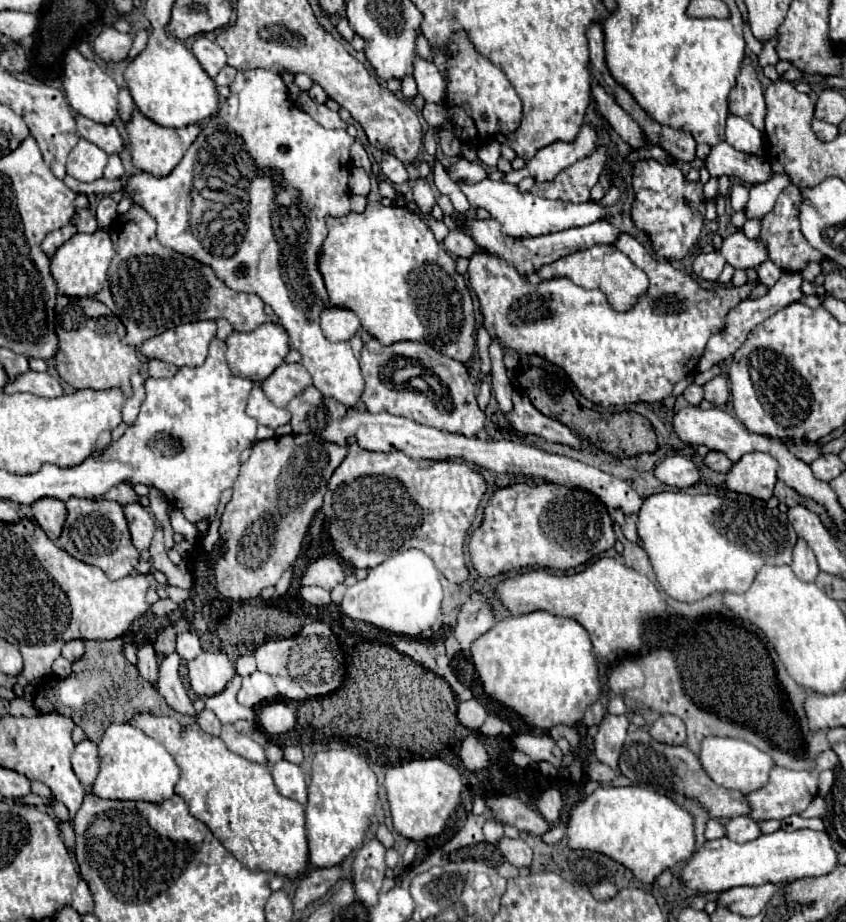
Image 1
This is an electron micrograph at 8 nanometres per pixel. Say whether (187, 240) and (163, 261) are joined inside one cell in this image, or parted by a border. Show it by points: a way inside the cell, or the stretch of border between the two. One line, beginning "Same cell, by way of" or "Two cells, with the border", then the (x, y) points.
Two cells, with the border (153, 218), (156, 222), (157, 238), (163, 246), (169, 247), (179, 254), (184, 254), (186, 257), (193, 258), (197, 262), (205, 263), (213, 271)

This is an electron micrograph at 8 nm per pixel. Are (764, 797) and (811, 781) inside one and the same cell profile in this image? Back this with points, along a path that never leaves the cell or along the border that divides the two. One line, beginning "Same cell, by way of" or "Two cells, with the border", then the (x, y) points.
Same cell, by way of (781, 794), (805, 776)

